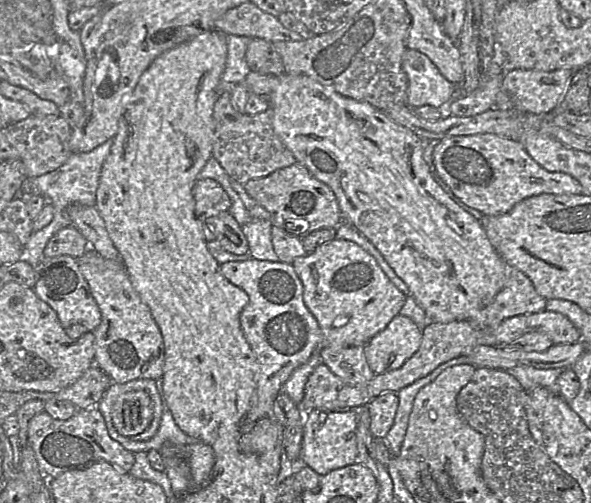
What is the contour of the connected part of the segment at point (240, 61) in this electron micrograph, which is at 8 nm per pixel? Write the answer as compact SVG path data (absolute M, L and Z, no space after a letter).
M227 35L227 59L219 84L219 95L226 91L231 93L235 85L245 82L251 71L246 61L246 51L251 39L246 36Z

